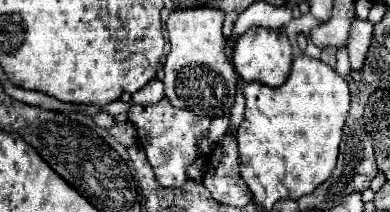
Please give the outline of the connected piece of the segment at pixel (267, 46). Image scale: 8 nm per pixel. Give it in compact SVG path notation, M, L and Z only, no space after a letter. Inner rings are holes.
M252 27L244 35L236 39L234 53L232 53L232 63L240 75L242 81L258 81L268 87L280 87L290 75L292 69L292 47L284 31L274 31L274 29L264 29L264 27Z

